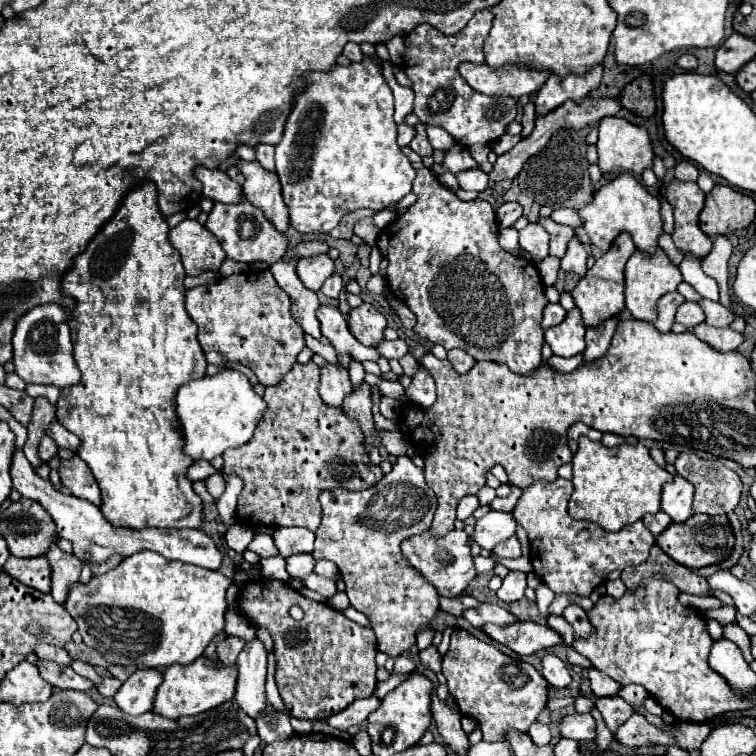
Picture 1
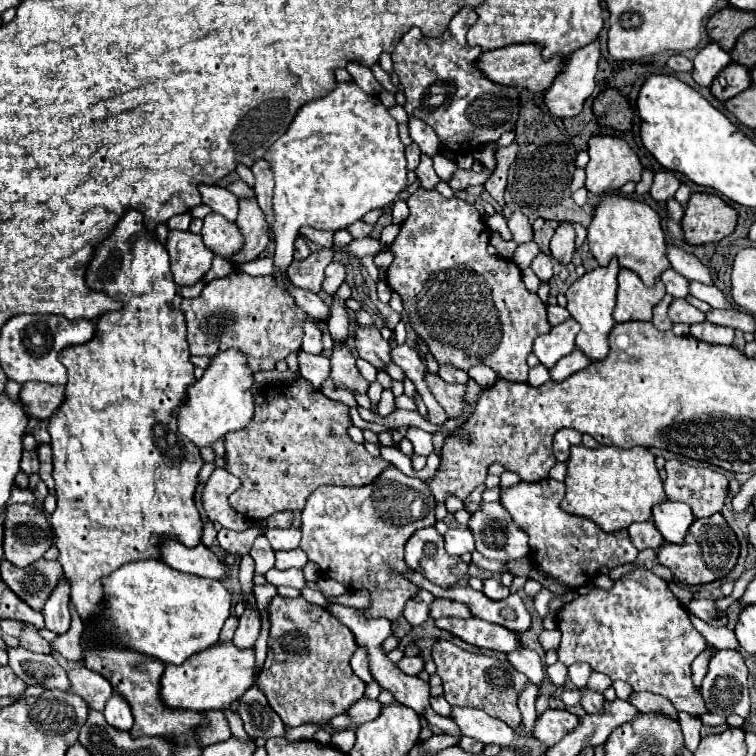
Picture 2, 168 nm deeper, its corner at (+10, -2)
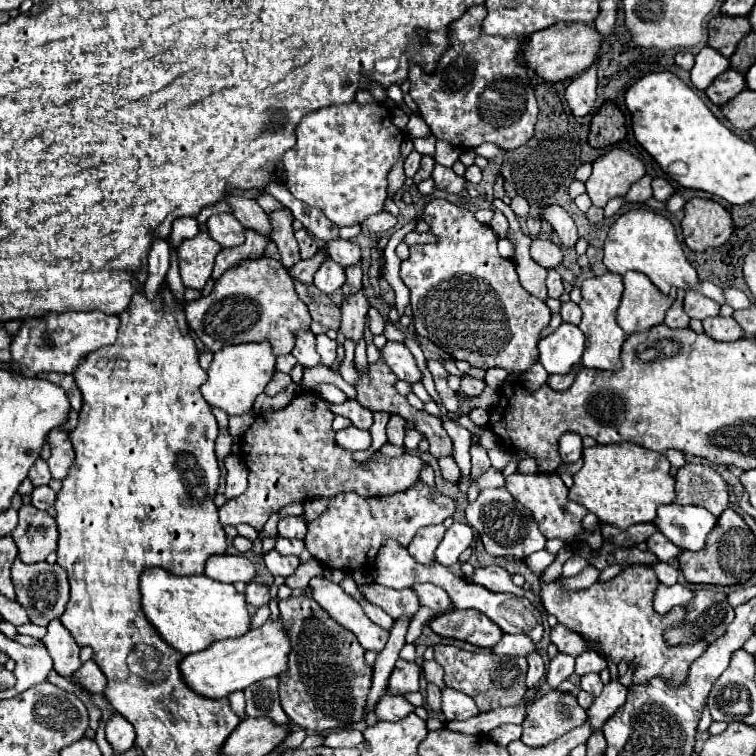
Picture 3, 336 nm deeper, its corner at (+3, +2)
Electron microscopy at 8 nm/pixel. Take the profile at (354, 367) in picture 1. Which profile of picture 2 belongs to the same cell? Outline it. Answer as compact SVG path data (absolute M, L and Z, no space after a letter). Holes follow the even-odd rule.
M344 282L336 292L334 292L334 302L330 306L330 318L328 318L328 330L334 338L334 342L346 340L348 336L348 326L350 326L350 318L348 318L348 308L346 308L346 300L350 298L350 286Z

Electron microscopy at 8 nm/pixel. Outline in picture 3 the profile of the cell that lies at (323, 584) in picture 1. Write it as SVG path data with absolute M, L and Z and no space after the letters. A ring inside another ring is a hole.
M277 550L267 552L263 556L263 560L265 560L265 564L273 576L283 576L283 578L291 576L301 564L301 560L297 556L281 556Z

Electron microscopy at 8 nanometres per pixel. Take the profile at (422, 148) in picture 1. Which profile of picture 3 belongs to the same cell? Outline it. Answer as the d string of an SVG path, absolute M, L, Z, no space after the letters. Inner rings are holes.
M411 152L411 154L405 158L405 176L407 176L407 178L413 178L413 176L415 176L415 172L419 170L419 162L421 162L419 152Z

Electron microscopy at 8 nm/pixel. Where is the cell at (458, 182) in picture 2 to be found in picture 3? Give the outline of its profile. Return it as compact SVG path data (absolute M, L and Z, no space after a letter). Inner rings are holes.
M439 164L433 170L433 180L435 180L437 188L441 188L445 192L453 192L453 194L459 194L467 186L465 176L457 176L451 168L445 168Z

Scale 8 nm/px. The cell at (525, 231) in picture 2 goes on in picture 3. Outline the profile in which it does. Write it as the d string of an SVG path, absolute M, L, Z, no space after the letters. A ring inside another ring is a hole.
M515 196L515 198L511 200L511 210L515 212L515 216L525 218L525 216L529 214L529 204L527 204L527 200L525 200L523 196Z

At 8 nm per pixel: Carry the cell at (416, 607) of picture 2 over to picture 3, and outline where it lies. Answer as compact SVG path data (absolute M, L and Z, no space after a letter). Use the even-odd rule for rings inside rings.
M379 584L373 586L361 586L361 592L365 594L365 598L383 608L391 618L413 618L415 612L421 608L419 598L415 596L413 588L403 588L403 590L391 590L391 588L383 588Z

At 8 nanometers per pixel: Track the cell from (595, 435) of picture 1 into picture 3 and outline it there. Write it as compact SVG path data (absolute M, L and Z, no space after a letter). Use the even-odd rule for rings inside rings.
M567 432L561 436L559 454L561 454L563 462L577 462L581 458L581 450L583 450L583 440L579 434Z

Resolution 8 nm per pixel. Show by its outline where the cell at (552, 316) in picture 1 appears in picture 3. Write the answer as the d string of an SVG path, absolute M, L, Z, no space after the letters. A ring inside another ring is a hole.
M573 302L561 304L561 318L563 318L563 322L579 324L581 322L581 310L579 310L579 306L573 304Z

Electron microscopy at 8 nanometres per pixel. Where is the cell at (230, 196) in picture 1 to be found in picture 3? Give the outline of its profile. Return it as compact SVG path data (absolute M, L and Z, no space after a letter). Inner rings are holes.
M229 194L225 196L225 202L231 206L233 216L243 224L243 228L251 228L255 232L263 232L265 236L269 236L271 226L269 226L267 214L261 210L261 206L255 200Z

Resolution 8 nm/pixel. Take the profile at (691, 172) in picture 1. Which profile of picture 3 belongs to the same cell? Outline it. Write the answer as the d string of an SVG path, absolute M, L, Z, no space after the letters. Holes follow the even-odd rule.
M655 178L653 180L653 196L657 200L669 200L669 196L675 192L673 184L667 178Z

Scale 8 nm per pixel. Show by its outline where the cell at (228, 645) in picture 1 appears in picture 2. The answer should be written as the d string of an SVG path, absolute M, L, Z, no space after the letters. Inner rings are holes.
M230 616L230 618L226 620L226 624L224 624L224 628L222 628L220 642L228 642L228 640L232 640L236 628L238 628L238 618L236 618L236 616Z

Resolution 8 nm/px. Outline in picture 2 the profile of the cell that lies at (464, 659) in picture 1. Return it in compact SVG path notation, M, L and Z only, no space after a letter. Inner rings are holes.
M438 640L432 646L432 660L436 664L436 674L442 678L444 698L448 700L448 704L480 708L486 714L506 722L512 730L520 726L522 716L516 708L516 696L520 688L524 688L524 680L528 678L522 672L516 672L512 664L484 654L470 654L448 640Z

